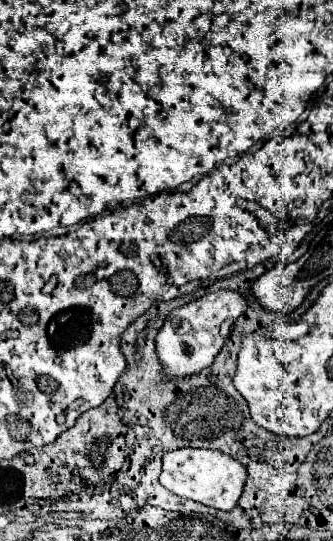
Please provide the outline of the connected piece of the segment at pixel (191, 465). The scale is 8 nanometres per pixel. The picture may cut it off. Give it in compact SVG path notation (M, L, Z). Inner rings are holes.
M182 448L164 454L164 466L162 466L162 484L166 490L180 498L188 498L206 506L212 506L216 510L232 510L244 490L244 482L248 478L246 468L234 460L228 454L222 454L218 450L194 450L194 448Z

